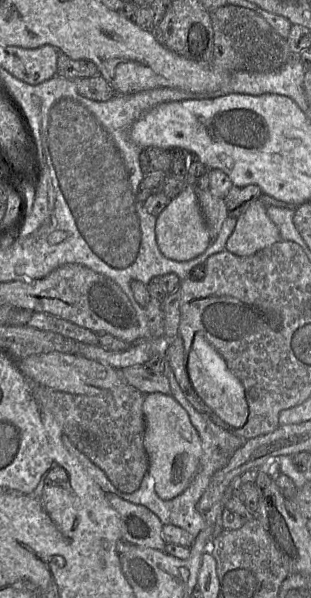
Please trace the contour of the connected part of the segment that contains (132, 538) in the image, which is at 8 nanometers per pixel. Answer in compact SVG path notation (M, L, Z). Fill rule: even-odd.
M106 493L106 498L120 519L121 534L116 543L119 554L132 547L164 551L166 543L162 538L163 524L150 509L124 500L114 493Z

